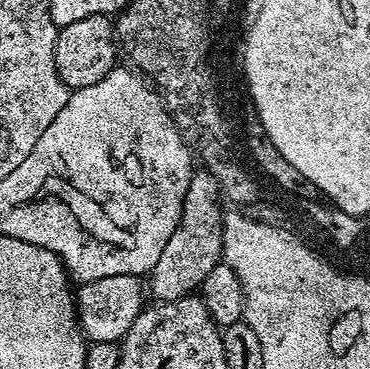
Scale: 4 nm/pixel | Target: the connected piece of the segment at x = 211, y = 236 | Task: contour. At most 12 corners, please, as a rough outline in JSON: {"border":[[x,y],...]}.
{"border":[[194,173],[147,274],[154,301],[196,293],[222,263],[216,180]]}

